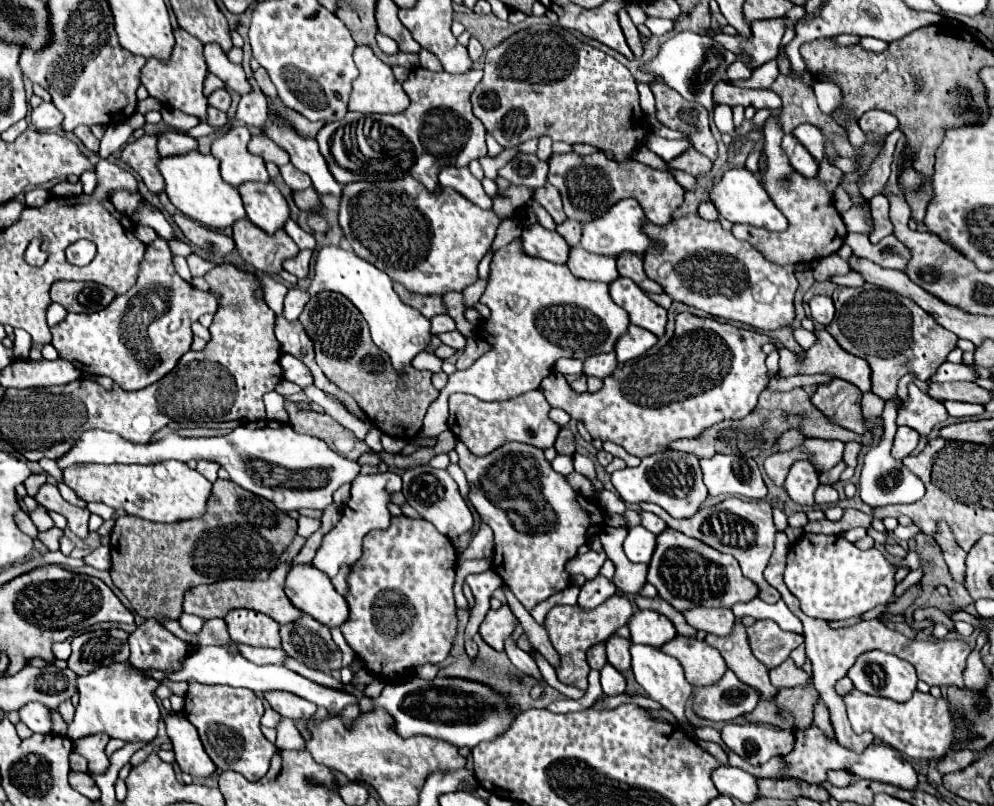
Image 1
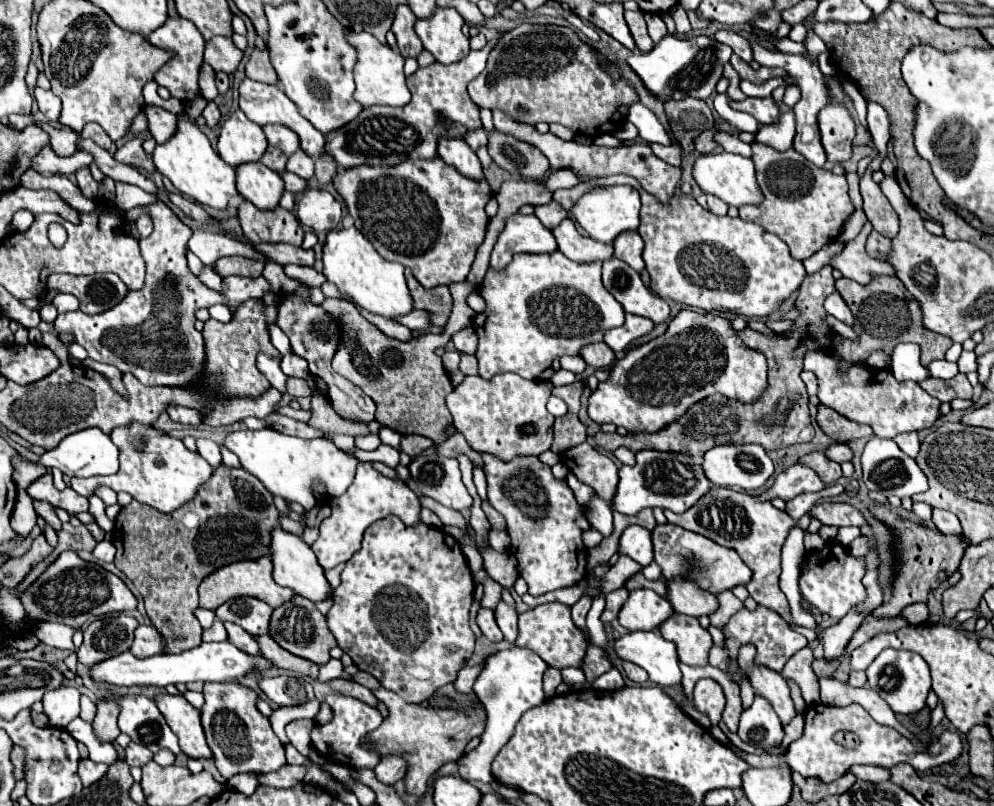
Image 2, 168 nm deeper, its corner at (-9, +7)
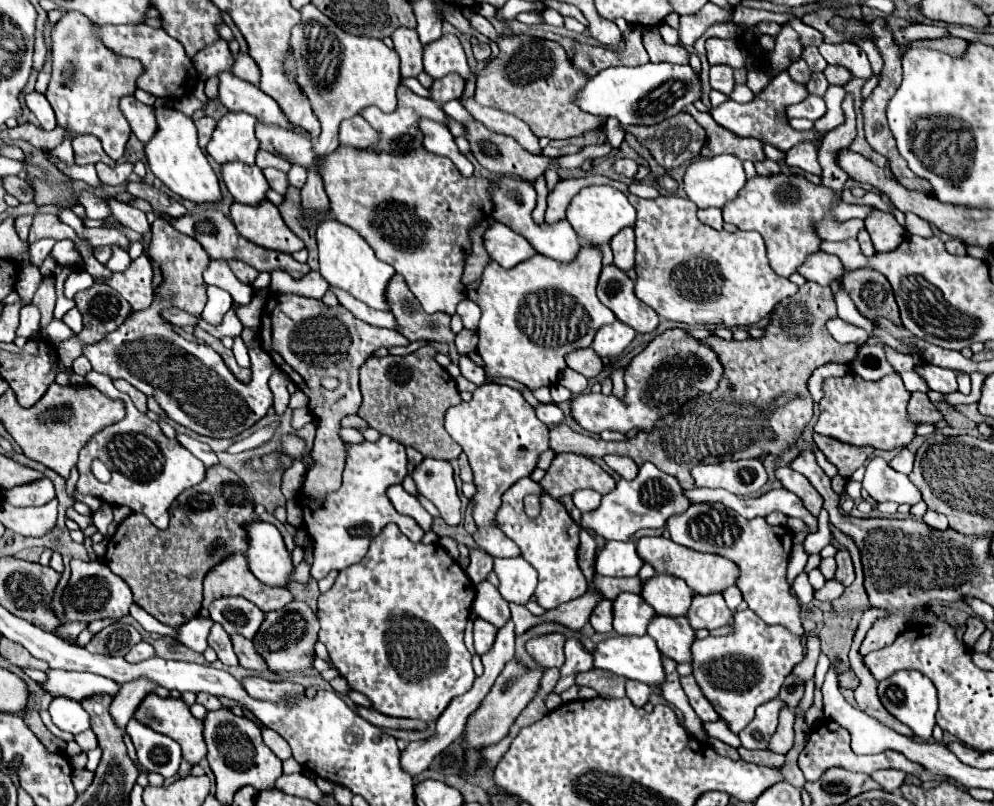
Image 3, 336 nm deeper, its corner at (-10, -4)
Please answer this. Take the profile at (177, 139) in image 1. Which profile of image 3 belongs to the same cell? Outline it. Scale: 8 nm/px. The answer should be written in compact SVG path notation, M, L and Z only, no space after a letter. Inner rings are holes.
M127 96L121 100L121 110L125 114L125 118L131 124L133 134L147 144L155 132L157 132L157 120L155 120L155 108L141 104L135 96Z

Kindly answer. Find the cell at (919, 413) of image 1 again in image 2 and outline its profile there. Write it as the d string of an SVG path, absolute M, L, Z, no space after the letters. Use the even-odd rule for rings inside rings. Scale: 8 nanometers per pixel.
M820 351L806 353L804 369L812 371L818 377L818 401L820 401L820 405L834 409L836 413L840 413L842 417L848 417L850 421L870 425L874 429L876 437L896 437L898 433L928 429L938 419L940 401L930 397L928 393L924 393L924 389L914 381L896 381L892 371L888 371L888 369L874 369L868 365L852 365L848 371L842 371L838 359L830 357L828 353L820 353Z

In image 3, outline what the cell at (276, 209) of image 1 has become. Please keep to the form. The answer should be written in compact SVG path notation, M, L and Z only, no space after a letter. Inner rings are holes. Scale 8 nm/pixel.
M239 162L223 164L223 180L235 202L259 206L263 200L267 200L269 184L257 166L245 166Z

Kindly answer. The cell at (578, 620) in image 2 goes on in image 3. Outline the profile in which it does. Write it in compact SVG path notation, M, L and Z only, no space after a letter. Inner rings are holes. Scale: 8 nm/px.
M571 636L565 642L565 664L561 668L561 680L557 682L555 692L561 694L561 692L569 690L575 684L575 676L579 672L585 672L591 668L593 668L593 654L589 650L585 650L579 636Z

